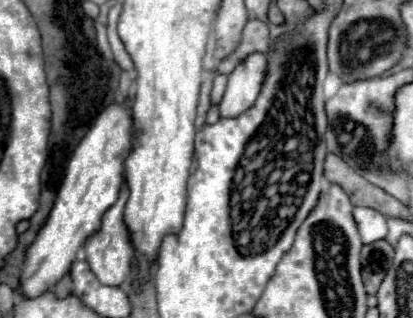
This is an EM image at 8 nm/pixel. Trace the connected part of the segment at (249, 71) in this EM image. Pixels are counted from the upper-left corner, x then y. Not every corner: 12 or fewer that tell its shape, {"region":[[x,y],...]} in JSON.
{"region":[[253,52],[229,74],[221,116],[247,110],[259,96],[265,54]]}

